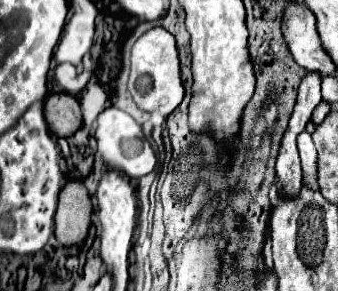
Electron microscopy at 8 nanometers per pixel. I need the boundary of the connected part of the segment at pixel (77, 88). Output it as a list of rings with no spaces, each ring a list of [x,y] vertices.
[[[85,55],[85,59],[83,59],[83,71],[81,71],[81,73],[77,73],[75,65],[63,63],[63,65],[59,65],[59,67],[55,69],[55,79],[57,79],[57,83],[59,83],[67,93],[77,95],[77,93],[81,93],[81,91],[85,89],[85,85],[89,83],[91,73],[93,73],[93,61],[89,59],[89,55]]]

